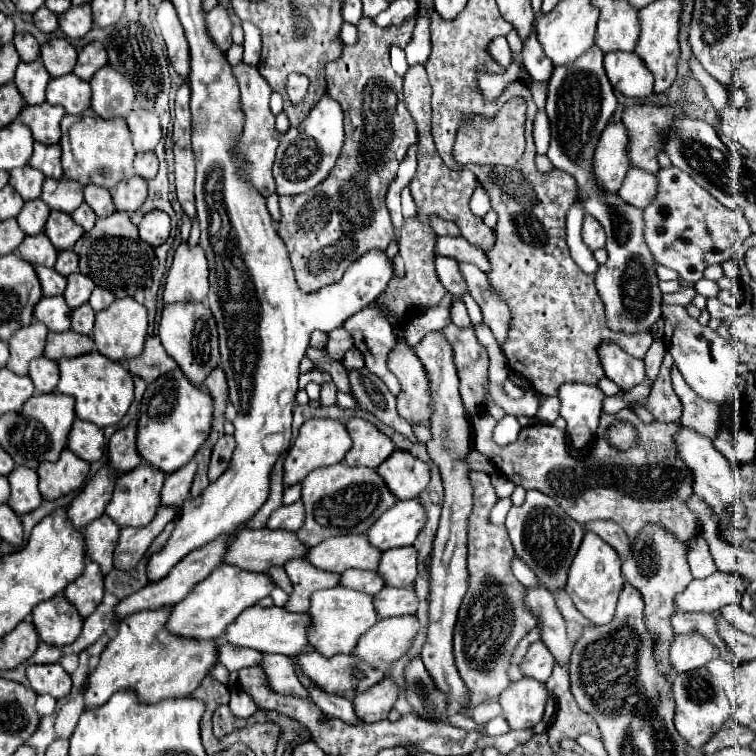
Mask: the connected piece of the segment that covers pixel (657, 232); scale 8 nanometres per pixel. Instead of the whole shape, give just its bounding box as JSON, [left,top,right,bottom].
[643,166,751,282]

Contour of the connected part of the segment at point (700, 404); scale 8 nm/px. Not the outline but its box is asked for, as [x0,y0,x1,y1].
[671,366,721,438]

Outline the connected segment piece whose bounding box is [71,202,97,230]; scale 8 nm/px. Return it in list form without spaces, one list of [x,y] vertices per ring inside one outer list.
[[[85,202],[71,214],[71,218],[73,218],[79,226],[83,226],[85,230],[91,230],[91,228],[95,226],[95,220],[97,220],[95,212],[93,212]]]

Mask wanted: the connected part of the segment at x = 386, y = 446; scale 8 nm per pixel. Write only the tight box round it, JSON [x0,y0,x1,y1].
[345,418,395,468]

